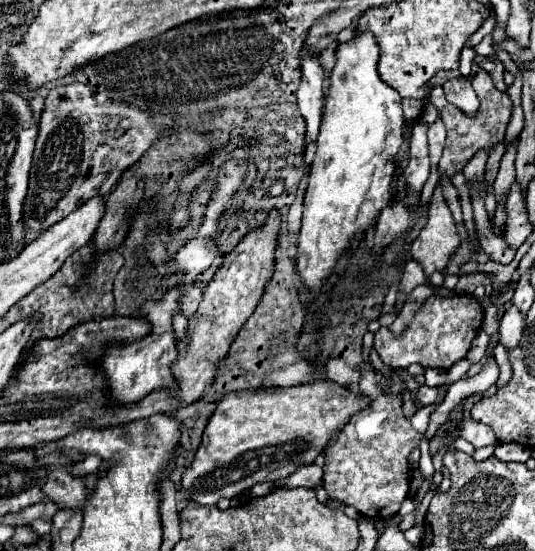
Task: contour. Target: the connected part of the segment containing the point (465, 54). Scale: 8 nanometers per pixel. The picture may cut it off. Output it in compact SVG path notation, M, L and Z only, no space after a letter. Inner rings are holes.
M465 45L465 47L463 47L463 51L461 51L461 67L459 67L461 75L465 75L465 77L471 75L472 64L475 57L475 47L471 47L471 45Z

